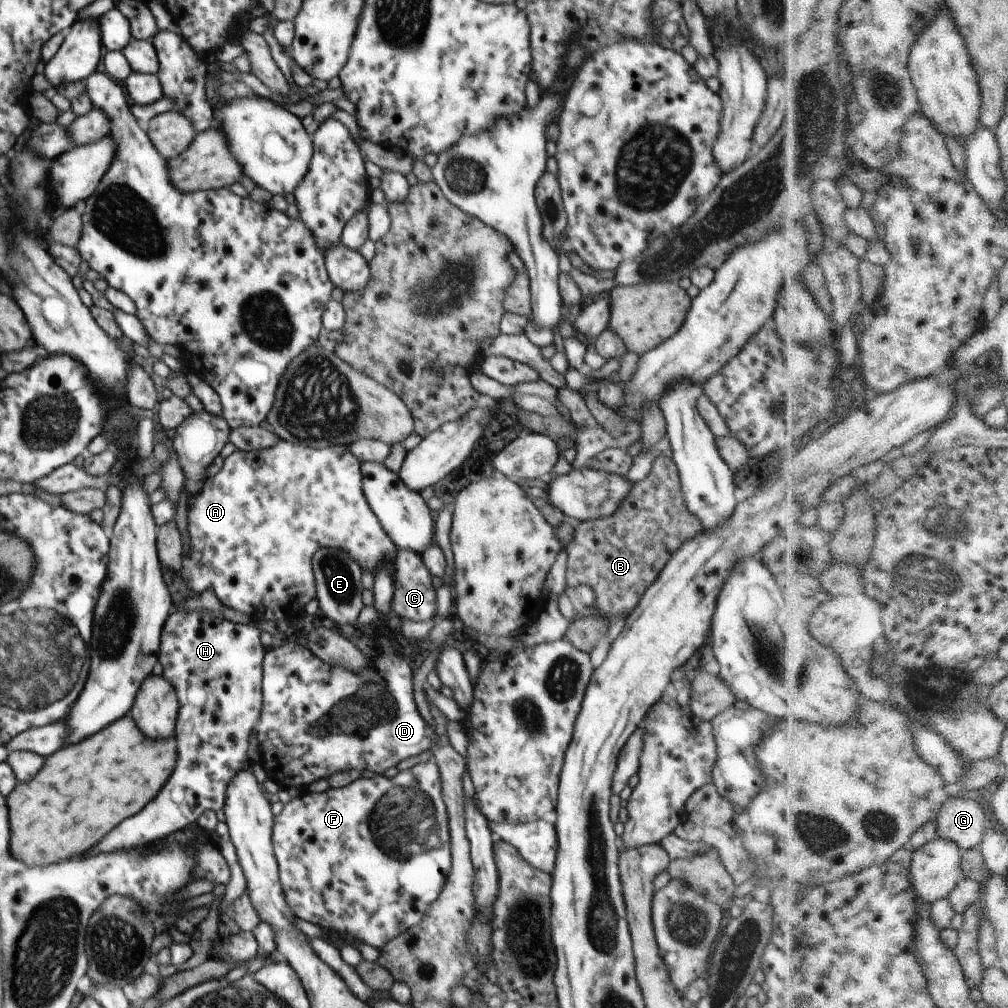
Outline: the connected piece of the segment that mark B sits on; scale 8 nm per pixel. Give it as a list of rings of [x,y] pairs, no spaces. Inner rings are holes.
[[[669,452],[660,454],[653,460],[649,475],[633,484],[625,502],[606,518],[579,521],[575,526],[573,541],[567,550],[567,586],[574,588],[579,584],[591,586],[596,594],[597,612],[602,616],[623,616],[626,618],[639,603],[648,587],[657,579],[670,557],[683,545],[684,541],[695,537],[704,530],[702,522],[684,504],[681,480],[676,463]]]

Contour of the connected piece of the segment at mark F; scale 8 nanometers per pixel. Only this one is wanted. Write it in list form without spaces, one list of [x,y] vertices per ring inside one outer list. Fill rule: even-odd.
[[[431,758],[427,762],[418,763],[409,769],[399,771],[395,777],[388,778],[384,775],[372,778],[360,778],[344,788],[329,788],[323,793],[306,794],[302,792],[288,804],[282,812],[274,817],[272,842],[275,857],[279,868],[279,879],[286,897],[288,906],[297,918],[308,920],[317,924],[323,930],[330,932],[346,933],[356,937],[371,947],[381,950],[389,940],[408,931],[411,926],[416,926],[428,911],[431,904],[438,898],[445,885],[449,870],[451,869],[451,840],[449,837],[449,818],[442,794],[442,781],[437,762]]]

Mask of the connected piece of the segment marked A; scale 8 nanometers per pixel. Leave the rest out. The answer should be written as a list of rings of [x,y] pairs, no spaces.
[[[279,439],[274,446],[259,451],[246,452],[236,449],[235,452],[225,458],[220,472],[215,476],[206,477],[202,490],[195,497],[190,497],[187,511],[192,551],[189,556],[183,558],[180,576],[186,582],[190,595],[199,595],[205,590],[212,590],[224,607],[227,606],[238,610],[238,612],[244,612],[253,620],[288,620],[291,622],[304,612],[304,606],[310,600],[316,599],[316,581],[311,560],[319,548],[346,551],[346,554],[349,554],[363,570],[370,570],[373,575],[386,560],[392,561],[392,580],[394,578],[394,560],[400,549],[389,538],[378,517],[372,512],[364,496],[361,462],[350,452],[347,446],[334,445],[315,449],[305,444],[289,443]]]

